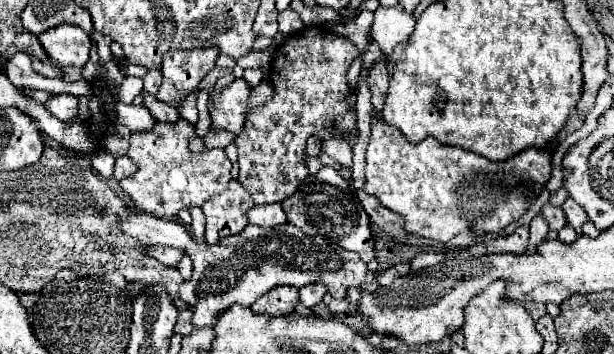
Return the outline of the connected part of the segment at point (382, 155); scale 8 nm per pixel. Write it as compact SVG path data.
M374 113L372 135L366 149L366 183L362 189L368 195L374 195L384 207L398 213L406 223L404 229L408 235L448 243L452 237L468 229L474 229L478 235L498 233L506 225L518 221L546 187L552 173L554 147L556 141L550 143L550 149L528 149L516 157L510 157L508 161L488 161L486 157L464 151L460 147L442 145L434 137L426 137L424 141L412 145L394 125L388 125Z

